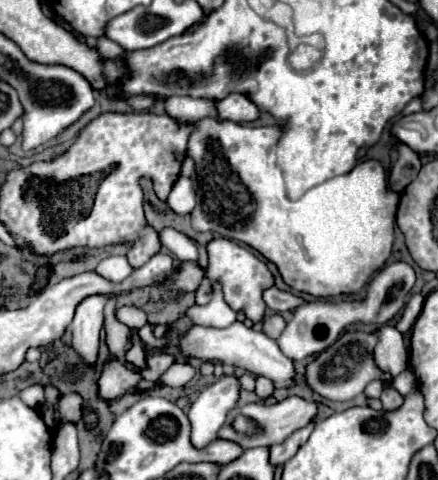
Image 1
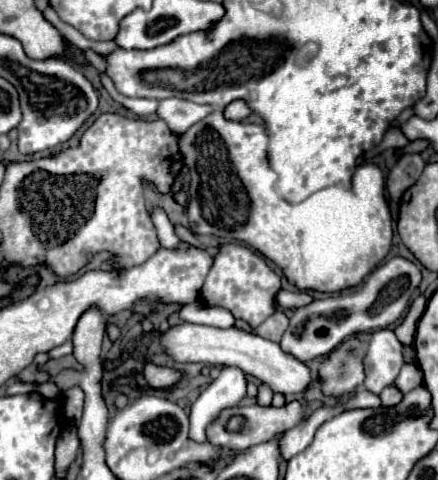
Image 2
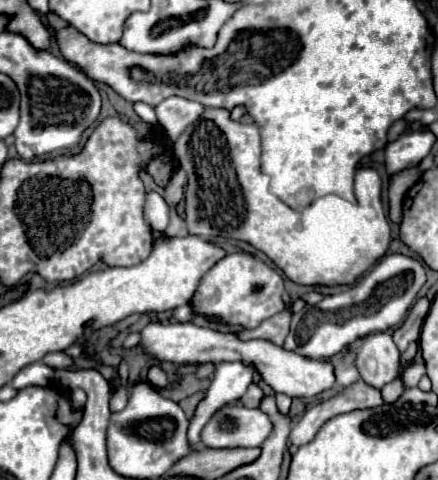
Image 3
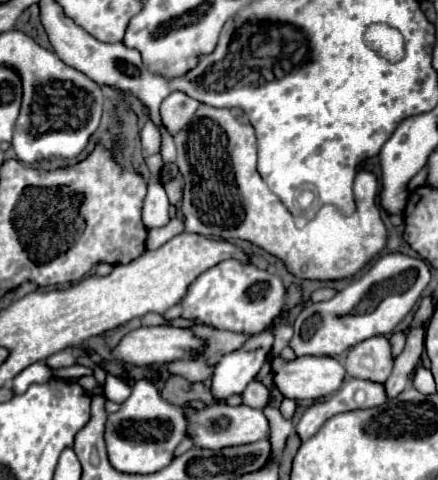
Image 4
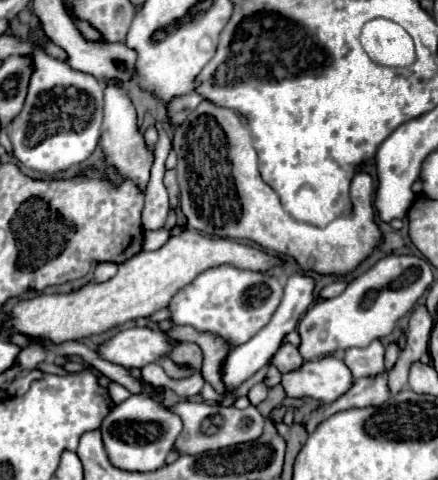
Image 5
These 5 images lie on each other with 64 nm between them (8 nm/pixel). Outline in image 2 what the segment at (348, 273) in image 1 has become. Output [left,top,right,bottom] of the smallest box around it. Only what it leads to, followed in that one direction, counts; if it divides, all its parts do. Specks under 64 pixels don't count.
[180,110,392,292]

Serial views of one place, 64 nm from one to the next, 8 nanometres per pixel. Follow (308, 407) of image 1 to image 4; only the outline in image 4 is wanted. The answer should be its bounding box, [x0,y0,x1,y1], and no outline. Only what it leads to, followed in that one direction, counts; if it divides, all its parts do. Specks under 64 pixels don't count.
[184,402,270,450]

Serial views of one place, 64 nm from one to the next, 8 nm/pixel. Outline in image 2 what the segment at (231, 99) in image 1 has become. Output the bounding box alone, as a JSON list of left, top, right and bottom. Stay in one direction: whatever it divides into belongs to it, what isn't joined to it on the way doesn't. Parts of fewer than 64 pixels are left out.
[224,100,252,120]

